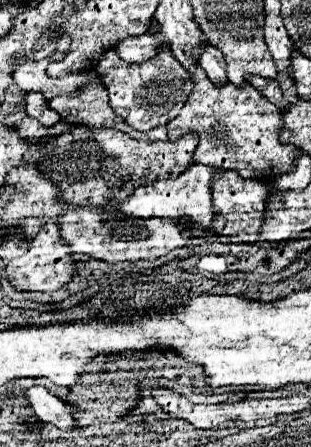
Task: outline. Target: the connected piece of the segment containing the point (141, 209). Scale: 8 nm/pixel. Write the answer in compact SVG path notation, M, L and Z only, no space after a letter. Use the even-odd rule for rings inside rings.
M192 165L182 175L170 177L164 181L154 181L138 187L126 203L120 205L120 213L128 217L170 217L170 219L194 219L194 223L200 227L200 231L208 229L208 223L212 221L212 193L208 191L210 179L214 175L214 167L208 165Z

